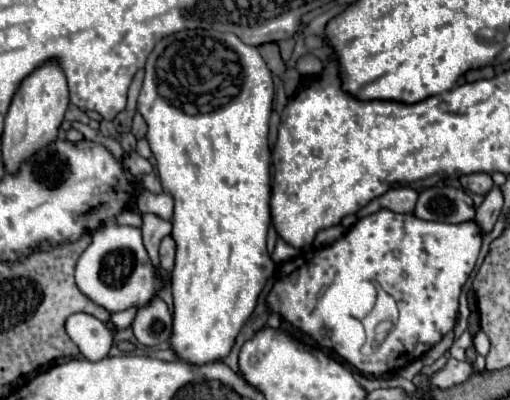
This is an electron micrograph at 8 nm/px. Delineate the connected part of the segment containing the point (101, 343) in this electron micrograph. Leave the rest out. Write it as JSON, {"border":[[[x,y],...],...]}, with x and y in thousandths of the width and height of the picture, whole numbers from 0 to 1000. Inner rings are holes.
{"border":[[[173,783],[137,788],[125,823],[173,903],[204,898],[220,868],[220,833],[212,818]]]}

